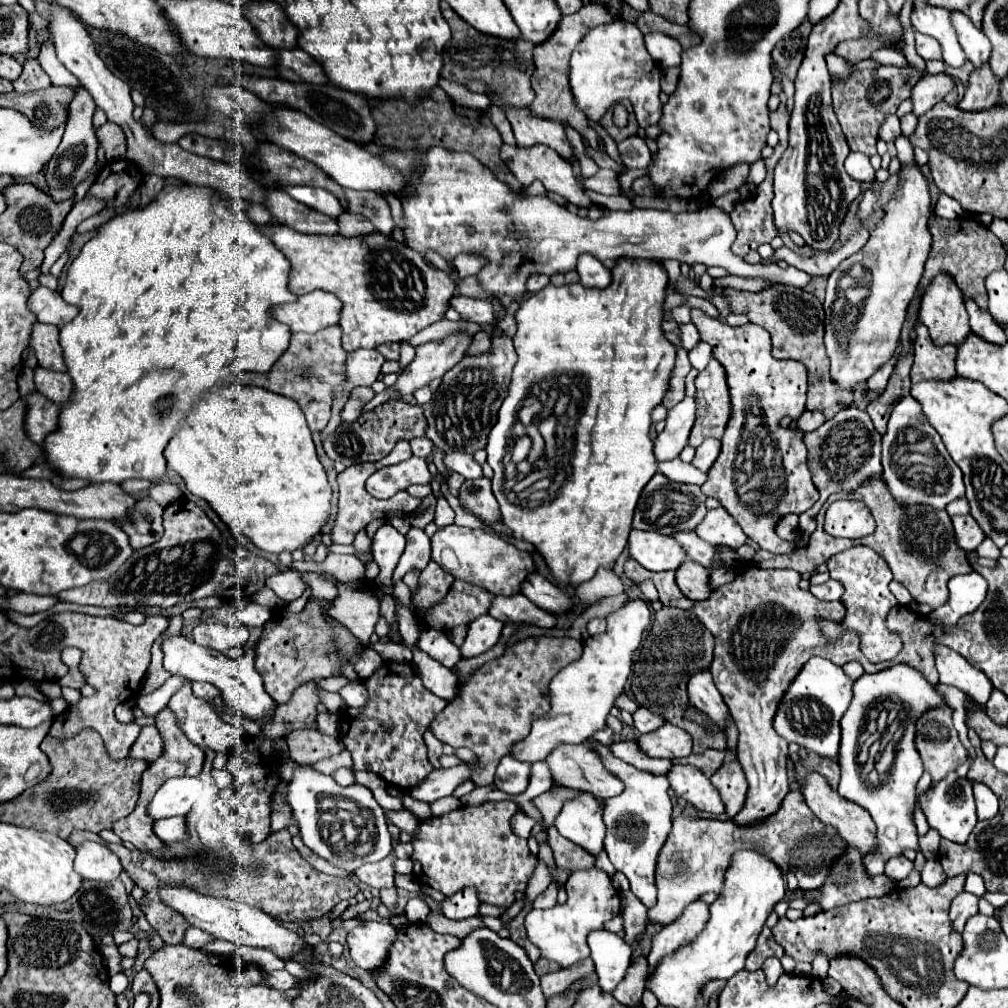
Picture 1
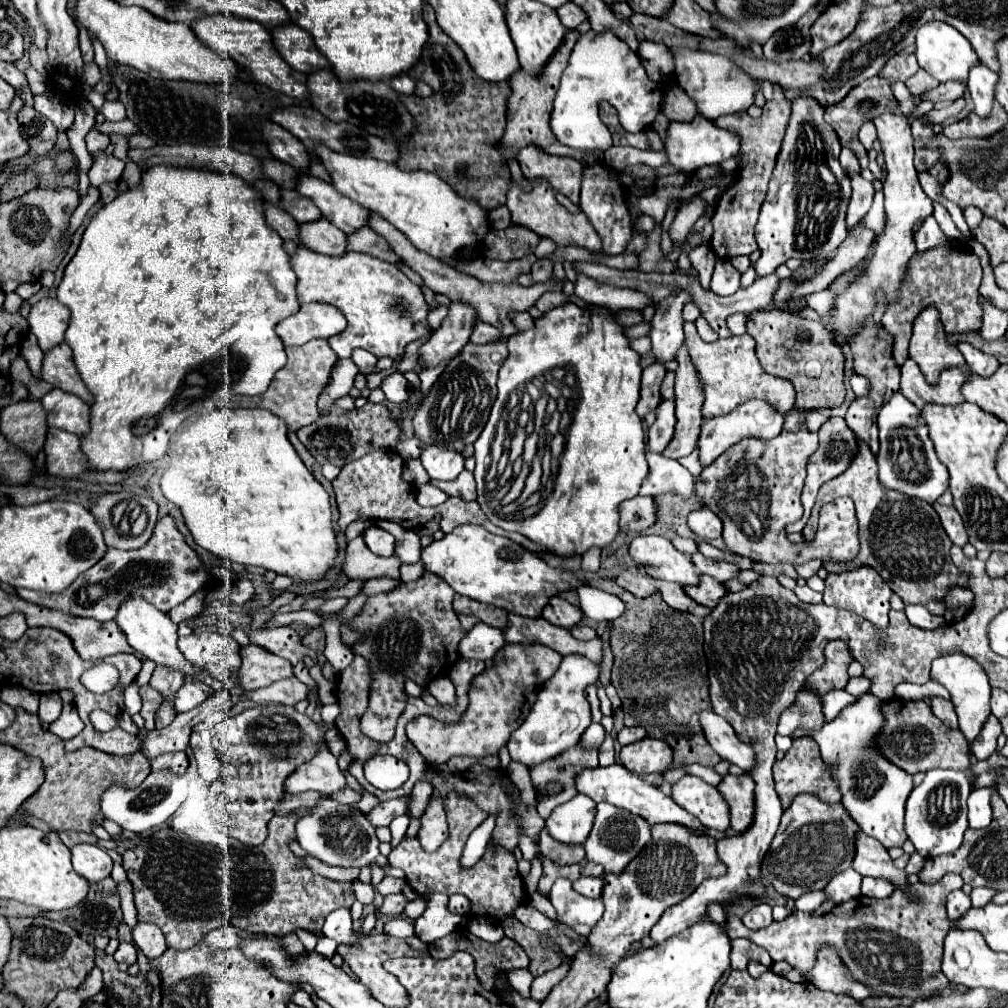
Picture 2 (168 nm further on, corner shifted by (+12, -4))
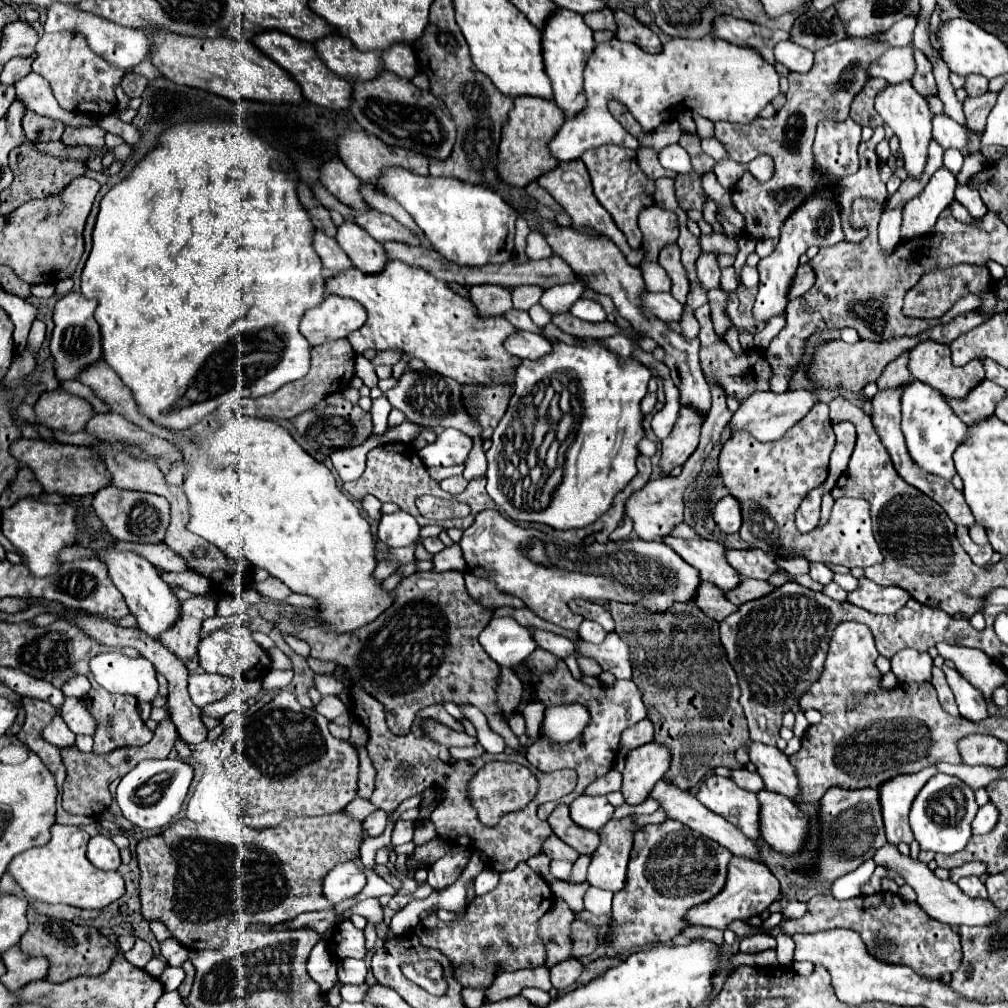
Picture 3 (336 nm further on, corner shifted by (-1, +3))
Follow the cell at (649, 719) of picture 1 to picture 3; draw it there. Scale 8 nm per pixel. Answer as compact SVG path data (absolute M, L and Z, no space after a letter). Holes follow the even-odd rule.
M644 719L632 727L628 727L628 731L624 731L622 739L620 739L620 753L626 755L632 749L650 743L654 737L654 725L650 719Z

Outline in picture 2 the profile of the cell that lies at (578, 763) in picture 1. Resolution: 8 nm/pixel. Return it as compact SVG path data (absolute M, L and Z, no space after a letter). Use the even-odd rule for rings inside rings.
M619 764L597 766L595 770L581 770L579 774L575 774L575 788L577 788L579 794L585 794L595 802L603 800L603 802L615 804L617 808L625 808L633 814L639 814L639 816L647 818L647 822L651 822L651 824L677 822L677 824L683 824L683 826L693 828L697 832L707 832L705 826L695 816L691 816L687 810L677 806L671 796L665 796L657 786L643 782L637 774L631 774L627 768L623 768Z

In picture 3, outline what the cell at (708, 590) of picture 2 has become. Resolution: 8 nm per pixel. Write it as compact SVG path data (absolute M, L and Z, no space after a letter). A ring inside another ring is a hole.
M742 577L742 583L732 589L732 591L726 591L726 597L734 603L734 605L744 605L752 599L760 599L760 595L768 595L768 591L774 591L774 585L768 583L768 581L756 581L756 579L744 579Z

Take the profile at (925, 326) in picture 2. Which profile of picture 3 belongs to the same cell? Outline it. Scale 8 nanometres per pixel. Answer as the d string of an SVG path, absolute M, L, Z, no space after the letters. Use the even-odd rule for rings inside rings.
M924 341L918 347L914 347L908 355L908 369L916 381L934 387L946 399L964 399L964 395L968 395L968 391L972 391L972 387L976 387L976 383L980 383L980 379L986 377L980 359L974 359L964 367L954 367L950 359L950 347L944 347L936 341Z

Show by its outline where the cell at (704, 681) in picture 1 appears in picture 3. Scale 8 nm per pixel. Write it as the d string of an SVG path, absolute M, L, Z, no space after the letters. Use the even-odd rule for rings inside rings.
M754 741L748 743L748 749L750 749L750 761L758 767L758 773L764 779L766 789L776 791L798 803L800 797L798 775L788 757L776 747L768 747Z

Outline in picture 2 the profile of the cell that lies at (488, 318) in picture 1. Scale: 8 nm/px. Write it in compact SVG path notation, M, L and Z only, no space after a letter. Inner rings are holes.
M481 320L475 322L475 326L473 326L473 342L475 344L493 342L493 340L499 340L499 338L501 338L501 332L495 326L491 326L487 322L481 322Z

